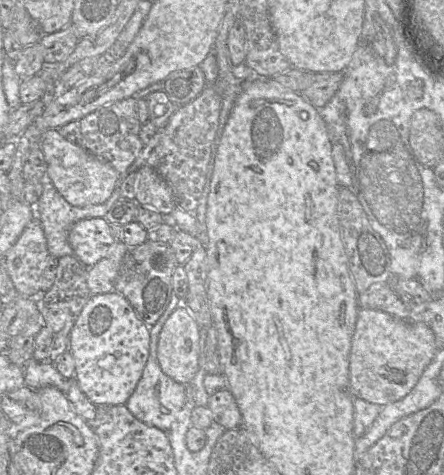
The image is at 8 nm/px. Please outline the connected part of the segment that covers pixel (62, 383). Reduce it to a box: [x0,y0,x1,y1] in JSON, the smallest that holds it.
[24,359,70,394]

